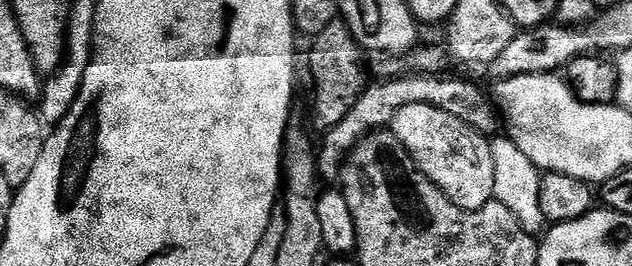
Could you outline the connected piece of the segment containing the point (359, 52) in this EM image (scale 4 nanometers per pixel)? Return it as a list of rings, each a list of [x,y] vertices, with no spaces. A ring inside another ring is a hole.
[[[334,20],[327,30],[312,37],[311,44],[313,49],[309,52],[309,72],[313,75],[313,124],[318,128],[318,133],[324,134],[347,117],[355,102],[364,94],[371,76],[367,71],[366,53],[344,20]]]

